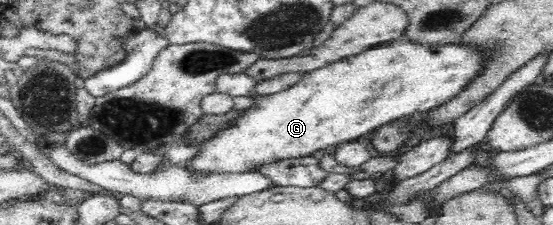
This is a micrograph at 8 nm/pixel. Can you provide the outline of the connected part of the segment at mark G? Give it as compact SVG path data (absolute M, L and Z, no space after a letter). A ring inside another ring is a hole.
M407 34L402 35L355 56L302 73L289 89L271 97L255 97L255 104L247 109L247 113L241 119L235 119L233 127L205 141L201 145L201 155L187 165L205 170L251 170L257 162L307 155L331 145L364 138L366 133L391 120L413 113L429 112L459 97L502 55L499 47L501 44L497 42L483 46L463 40L427 44L411 40Z

